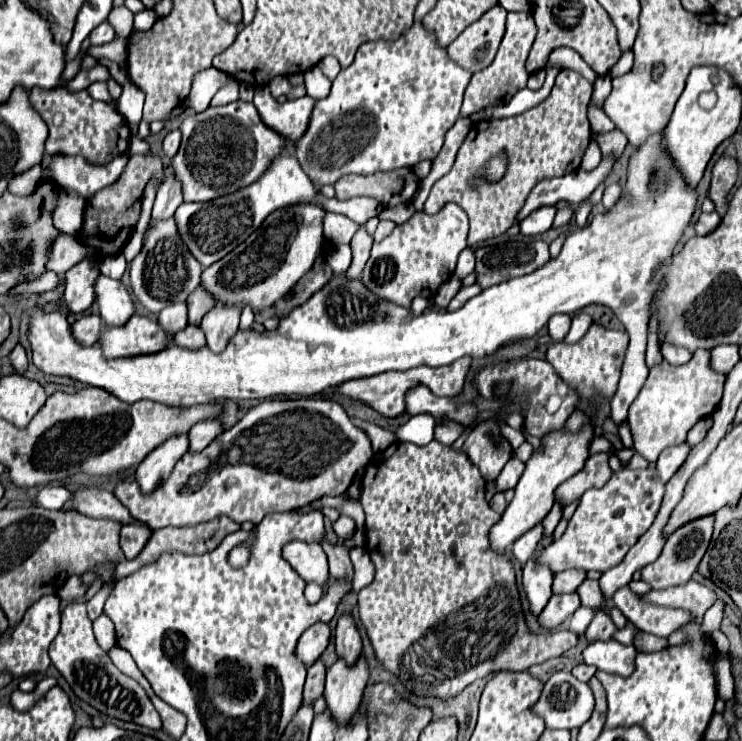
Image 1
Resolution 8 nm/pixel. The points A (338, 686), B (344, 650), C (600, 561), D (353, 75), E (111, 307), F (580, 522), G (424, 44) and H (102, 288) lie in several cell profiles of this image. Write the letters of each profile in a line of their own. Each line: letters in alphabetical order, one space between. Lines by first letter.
A
B
C F
D G
E H

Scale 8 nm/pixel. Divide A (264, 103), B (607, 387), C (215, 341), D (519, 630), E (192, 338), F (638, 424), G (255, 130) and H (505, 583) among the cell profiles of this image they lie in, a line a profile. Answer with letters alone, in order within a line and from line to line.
A
B
C
D H
E
F
G

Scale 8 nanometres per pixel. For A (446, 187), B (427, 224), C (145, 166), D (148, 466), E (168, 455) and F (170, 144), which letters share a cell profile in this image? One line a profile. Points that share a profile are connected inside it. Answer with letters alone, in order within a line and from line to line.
A
B
C
D E
F

